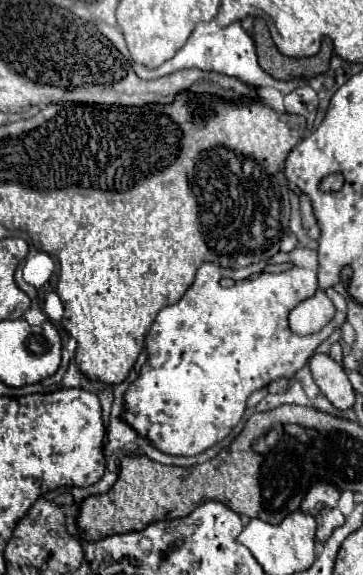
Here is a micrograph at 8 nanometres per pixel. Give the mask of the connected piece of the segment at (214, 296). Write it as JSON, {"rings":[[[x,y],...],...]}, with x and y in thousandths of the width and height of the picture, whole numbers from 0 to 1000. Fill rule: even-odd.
{"rings":[[[815,430],[799,440],[766,440],[744,454],[799,454],[804,468],[744,478],[722,471],[727,457],[683,461],[667,468],[617,468],[590,457],[562,457],[507,517],[490,527],[452,534],[424,555],[402,583],[408,624],[391,635],[380,659],[358,670],[358,677],[347,677],[347,718],[336,729],[364,746],[380,746],[380,753],[391,753],[391,760],[402,760],[430,781],[446,781],[446,788],[545,791],[579,781],[590,770],[612,767],[672,722],[678,697],[694,680],[733,673],[766,656],[810,656],[810,649],[832,642],[865,617],[871,603],[953,558],[953,520],[920,503],[898,503],[898,513],[926,534],[920,555],[876,579],[837,586],[810,583],[793,572],[793,541],[871,510],[876,440],[860,433]],[[612,482],[645,485],[645,496],[612,499]]]}

